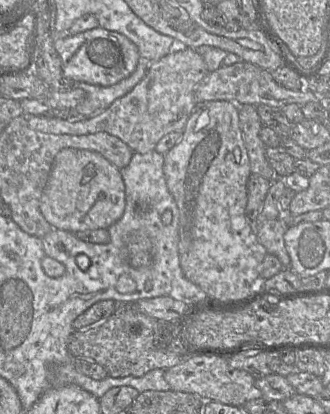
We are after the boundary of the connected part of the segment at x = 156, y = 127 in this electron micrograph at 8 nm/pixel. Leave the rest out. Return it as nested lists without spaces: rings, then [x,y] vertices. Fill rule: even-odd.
[[[178,45],[166,56],[151,62],[141,81],[101,113],[74,121],[47,118],[42,115],[25,116],[30,128],[36,131],[69,135],[107,132],[120,138],[134,152],[145,154],[155,150],[159,140],[166,134],[183,131],[197,105],[195,88],[208,73],[205,62],[197,50]]]

